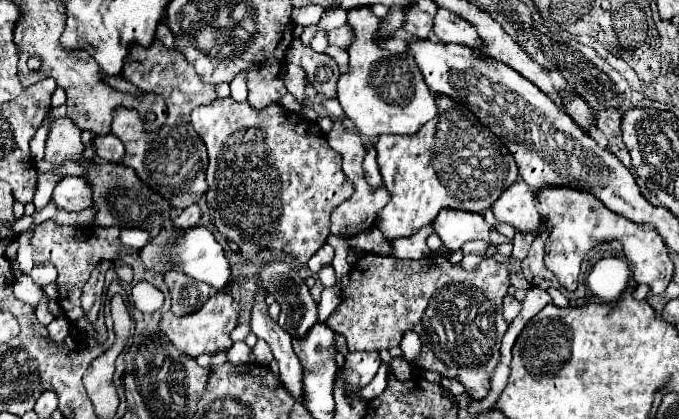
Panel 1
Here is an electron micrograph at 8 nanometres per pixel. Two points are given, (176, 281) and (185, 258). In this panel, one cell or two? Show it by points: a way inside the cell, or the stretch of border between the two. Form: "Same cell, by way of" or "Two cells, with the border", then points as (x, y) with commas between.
Two cells, with the border (164, 273), (172, 269), (184, 272), (187, 276), (208, 284), (212, 287), (213, 292)

